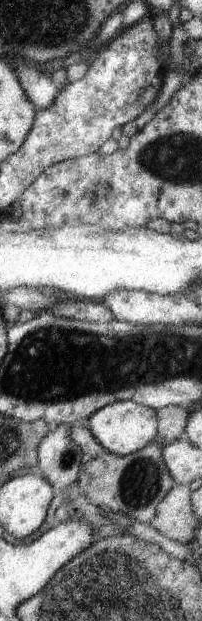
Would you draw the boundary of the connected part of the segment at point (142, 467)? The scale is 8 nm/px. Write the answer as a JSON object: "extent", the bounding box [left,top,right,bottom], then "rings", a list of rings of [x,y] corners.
{"extent":[71,427,175,523],"rings":[[[71,427],[71,439],[81,448],[77,493],[100,509],[128,515],[134,523],[149,523],[155,517],[160,501],[175,486],[162,454],[164,442],[156,439],[134,454],[119,457],[108,452],[94,438],[89,428]]]}

